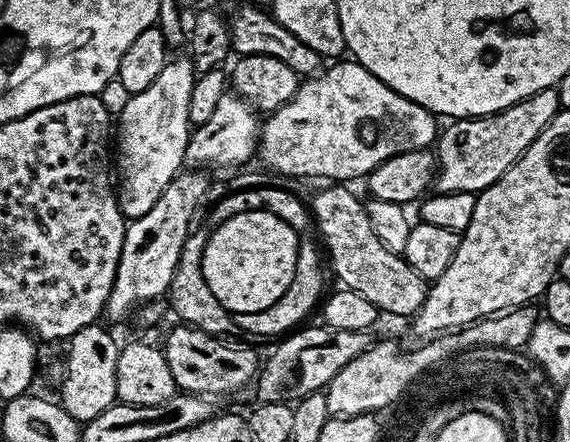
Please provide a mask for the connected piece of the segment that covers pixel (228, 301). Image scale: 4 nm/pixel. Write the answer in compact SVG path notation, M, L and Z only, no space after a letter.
M243 211L211 228L200 264L210 293L233 316L238 316L270 309L278 297L286 295L299 260L300 238L282 217L269 211Z

